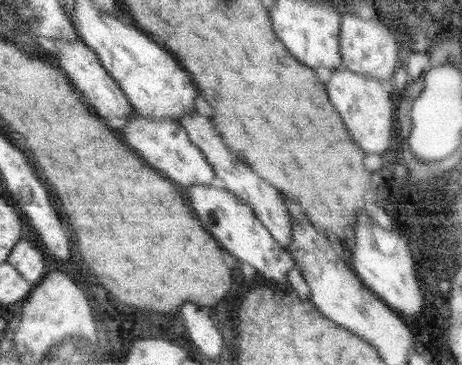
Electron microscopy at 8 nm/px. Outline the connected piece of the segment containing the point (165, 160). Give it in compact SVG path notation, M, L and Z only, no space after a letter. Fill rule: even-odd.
M136 113L131 116L124 124L119 123L119 130L125 136L126 144L132 148L137 148L141 156L153 164L153 168L159 168L159 171L165 172L173 183L181 184L187 189L187 186L212 186L216 182L216 174L212 165L204 157L204 154L196 148L189 140L185 127L171 122L171 120L149 120L147 116Z

